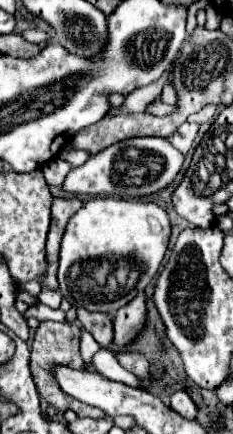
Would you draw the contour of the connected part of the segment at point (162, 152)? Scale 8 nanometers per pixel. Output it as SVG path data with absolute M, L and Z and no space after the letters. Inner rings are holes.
M129 138L91 156L83 166L73 168L65 178L63 190L71 194L105 194L123 200L141 198L167 188L177 178L183 160L183 154L167 138Z

